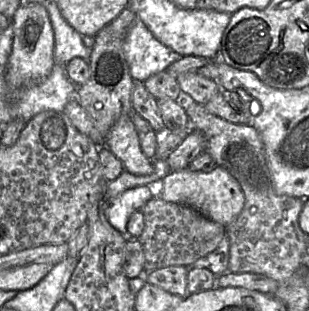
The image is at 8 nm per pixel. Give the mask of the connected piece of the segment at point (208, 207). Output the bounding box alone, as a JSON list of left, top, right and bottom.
[148,167,244,225]

